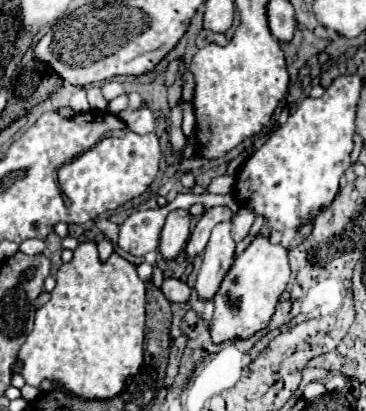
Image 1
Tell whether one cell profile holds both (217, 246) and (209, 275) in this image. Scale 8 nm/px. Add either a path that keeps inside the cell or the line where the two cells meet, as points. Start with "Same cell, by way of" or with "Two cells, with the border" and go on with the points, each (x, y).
Same cell, by way of (214, 261)

